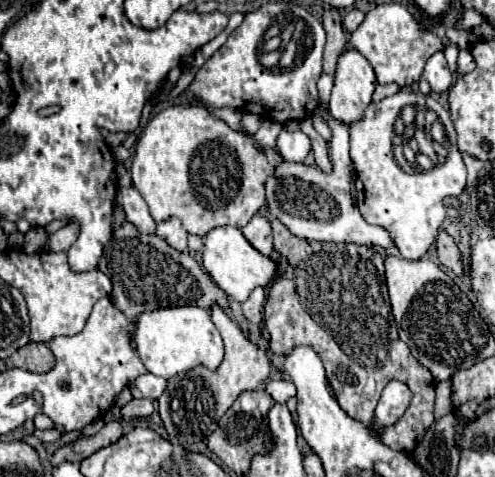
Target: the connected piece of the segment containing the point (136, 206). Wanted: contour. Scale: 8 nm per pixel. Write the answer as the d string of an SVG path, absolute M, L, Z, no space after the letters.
M125 187L125 189L121 189L121 193L117 195L117 201L115 201L115 203L125 209L127 221L133 223L139 233L145 233L145 235L155 233L155 227L157 227L157 225L155 225L151 213L149 213L147 203L143 201L143 197L137 193L135 187Z

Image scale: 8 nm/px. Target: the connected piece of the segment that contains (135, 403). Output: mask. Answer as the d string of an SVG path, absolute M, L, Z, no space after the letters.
M131 399L127 405L121 407L121 415L125 421L135 419L135 417L149 417L153 413L153 403L149 399Z

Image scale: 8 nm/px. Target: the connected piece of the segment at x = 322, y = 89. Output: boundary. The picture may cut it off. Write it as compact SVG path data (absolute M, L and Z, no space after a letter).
M323 73L321 79L319 79L319 83L317 83L317 87L319 87L319 97L321 97L321 101L327 103L327 101L329 101L329 95L331 95L331 89L333 89L333 77L327 75L327 73Z

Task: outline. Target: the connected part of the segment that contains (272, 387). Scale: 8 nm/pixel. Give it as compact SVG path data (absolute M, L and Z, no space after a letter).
M279 379L279 381L269 381L265 391L277 401L277 403L285 403L289 397L295 397L295 385L291 381Z

